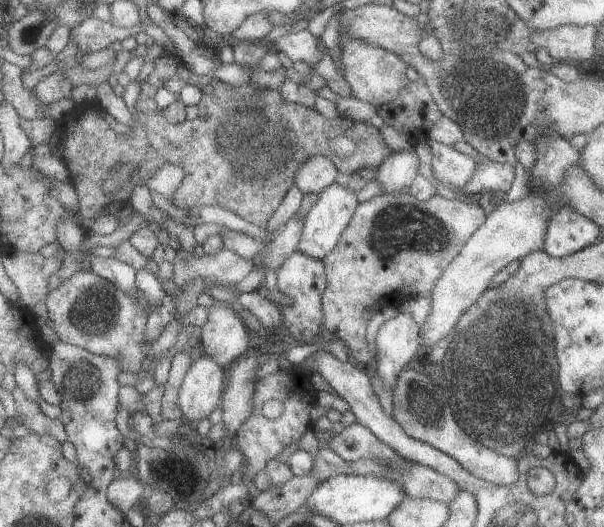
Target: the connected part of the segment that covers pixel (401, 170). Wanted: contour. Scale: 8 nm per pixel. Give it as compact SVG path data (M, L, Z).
M414 149L392 151L378 166L374 181L383 187L385 193L400 192L419 174L419 163L419 157Z

